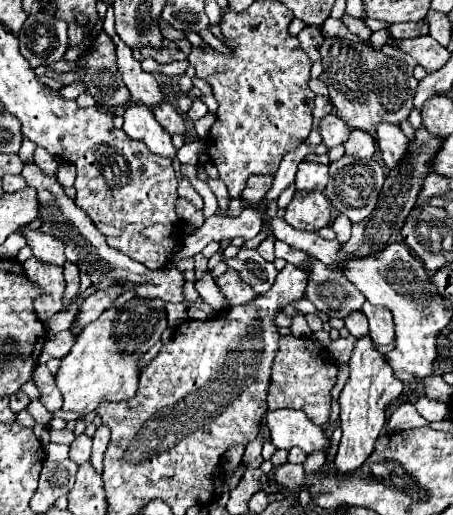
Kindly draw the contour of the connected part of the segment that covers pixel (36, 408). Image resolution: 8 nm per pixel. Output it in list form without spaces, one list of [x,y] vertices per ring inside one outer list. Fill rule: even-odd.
[[[32,400],[32,402],[28,404],[28,412],[34,416],[36,422],[40,422],[40,424],[44,424],[44,426],[52,420],[52,414],[40,404],[40,400]]]

